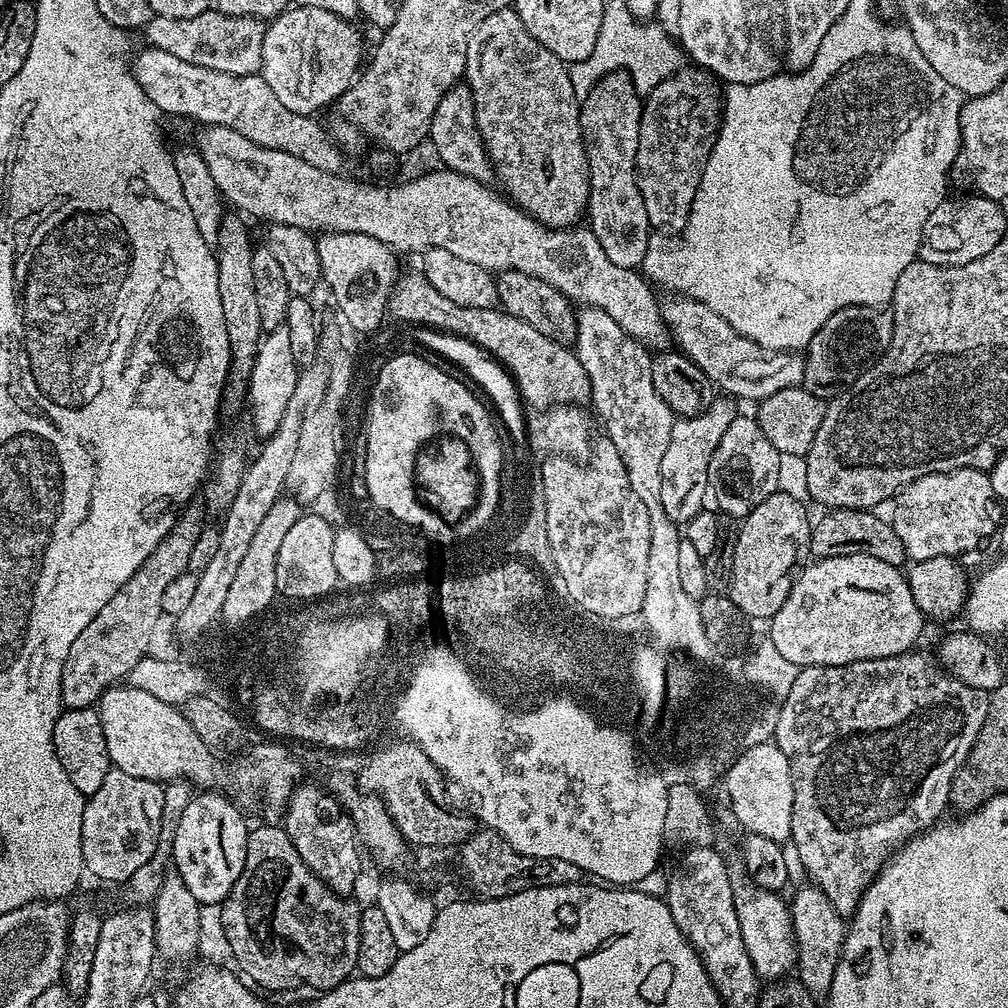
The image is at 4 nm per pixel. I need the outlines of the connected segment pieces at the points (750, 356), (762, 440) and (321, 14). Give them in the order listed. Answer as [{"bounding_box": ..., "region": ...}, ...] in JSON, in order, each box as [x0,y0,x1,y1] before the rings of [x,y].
[{"bounding_box":[660,294,804,402],"region":[[[679,294],[669,297],[668,301],[665,299],[661,303],[660,313],[664,315],[671,339],[679,351],[690,357],[721,393],[740,402],[759,402],[778,390],[803,385],[804,356],[799,351],[764,348],[758,342],[738,334],[738,330],[734,330],[734,326],[730,326],[730,322],[722,318],[718,310],[712,310],[706,302]]]},{"bounding_box":[708,414,782,517],"region":[[[737,414],[734,422],[726,426],[726,434],[722,434],[722,442],[718,442],[718,450],[714,450],[710,458],[708,487],[714,500],[716,496],[715,507],[725,517],[747,516],[768,495],[781,487],[780,462],[782,455],[763,434],[755,415]]]},{"bounding_box":[260,5,363,116],"region":[[[296,5],[284,9],[267,23],[263,36],[260,75],[280,99],[282,106],[289,107],[296,114],[312,116],[320,108],[333,105],[337,97],[349,88],[363,61],[362,42],[354,27],[356,26],[351,21],[331,14],[328,10]]]}]

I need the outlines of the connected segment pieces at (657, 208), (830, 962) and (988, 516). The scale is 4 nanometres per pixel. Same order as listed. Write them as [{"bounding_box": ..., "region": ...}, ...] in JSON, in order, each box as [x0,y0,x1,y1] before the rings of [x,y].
[{"bounding_box":[636,66,722,234],"region":[[[685,66],[657,85],[641,110],[636,180],[651,227],[680,234],[688,225],[694,194],[720,132],[722,88],[709,73],[695,66]]]},{"bounding_box":[790,886,846,994],"region":[[[815,886],[797,887],[796,893],[790,896],[792,929],[796,934],[796,963],[798,980],[804,988],[813,994],[826,994],[834,982],[834,970],[840,961],[840,951],[844,949],[846,935],[845,917],[834,910],[830,898],[822,889]]]},{"bounding_box":[890,468,1002,566],"region":[[[955,468],[949,472],[932,472],[929,476],[913,480],[900,489],[892,506],[890,523],[894,534],[902,538],[902,546],[909,561],[945,556],[965,566],[983,565],[989,559],[988,551],[991,550],[992,543],[997,543],[1000,534],[1002,501],[994,494],[988,472],[982,468]]]}]

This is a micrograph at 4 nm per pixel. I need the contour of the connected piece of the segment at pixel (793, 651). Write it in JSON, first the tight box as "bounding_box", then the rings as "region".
{"bounding_box":[770,554,926,668],"region":[[[846,554],[842,558],[816,558],[809,568],[801,567],[798,575],[793,579],[792,589],[789,597],[783,603],[782,608],[770,619],[770,639],[787,661],[796,663],[800,668],[809,668],[810,666],[842,666],[850,662],[859,660],[873,660],[874,658],[890,658],[903,652],[915,649],[917,647],[916,639],[920,636],[920,631],[924,628],[926,617],[924,613],[918,610],[918,602],[914,602],[914,594],[910,594],[907,575],[897,565],[890,562],[882,562],[882,558],[870,558],[870,554]]]}

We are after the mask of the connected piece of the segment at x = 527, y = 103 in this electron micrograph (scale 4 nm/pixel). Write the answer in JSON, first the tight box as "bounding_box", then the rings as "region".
{"bounding_box":[463,6,592,228],"region":[[[509,6],[482,18],[478,30],[474,30],[474,34],[466,46],[466,66],[464,67],[463,79],[472,91],[474,110],[476,111],[476,125],[480,131],[480,138],[484,141],[484,149],[488,152],[488,157],[491,158],[494,165],[495,179],[497,181],[500,179],[504,183],[505,189],[503,188],[503,191],[506,193],[507,199],[516,207],[534,217],[539,224],[545,224],[547,228],[571,228],[579,225],[585,219],[588,211],[588,194],[592,186],[587,151],[584,149],[584,138],[580,125],[581,101],[574,94],[574,86],[570,82],[569,65],[559,60],[554,54],[550,54],[550,50],[546,50],[546,46],[542,46],[542,42],[538,42],[538,38],[534,38],[530,34],[530,30],[526,30],[526,26],[522,26],[522,18],[518,18],[515,7]]]}

